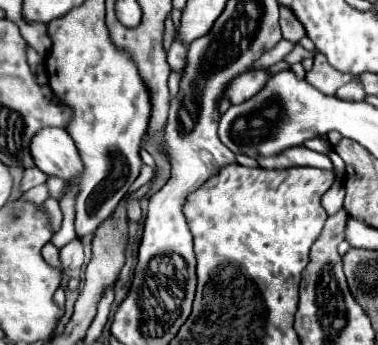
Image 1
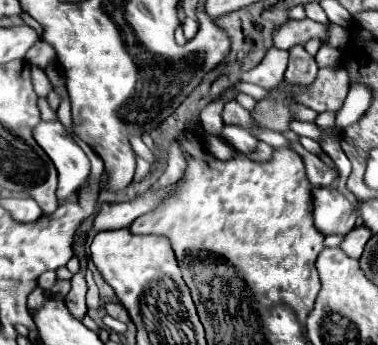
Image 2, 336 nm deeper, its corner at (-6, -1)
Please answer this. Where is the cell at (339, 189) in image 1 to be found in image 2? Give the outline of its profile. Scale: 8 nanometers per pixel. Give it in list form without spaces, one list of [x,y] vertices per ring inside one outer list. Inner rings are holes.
[[[291,142],[291,150],[301,156],[303,164],[307,168],[307,178],[313,186],[321,186],[321,184],[323,186],[335,186],[337,184],[339,174],[335,170],[329,170],[327,166],[323,166],[323,162],[315,154],[307,152],[299,142]]]

